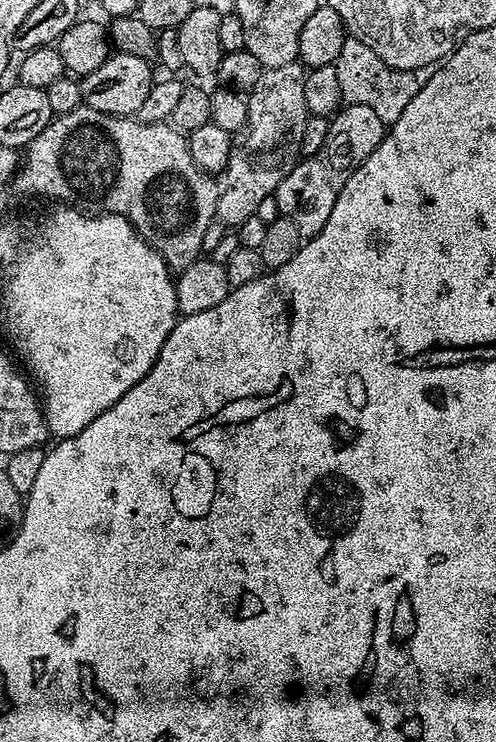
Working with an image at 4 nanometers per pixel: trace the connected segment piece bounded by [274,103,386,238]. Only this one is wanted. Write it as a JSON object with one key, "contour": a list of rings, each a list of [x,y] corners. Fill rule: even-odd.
{"contour":[[[347,104],[331,117],[326,142],[318,150],[318,154],[305,156],[288,174],[282,178],[274,193],[278,202],[278,210],[283,219],[294,222],[298,226],[301,238],[318,235],[322,226],[326,226],[326,218],[330,218],[330,210],[334,210],[334,202],[338,202],[338,194],[342,186],[350,178],[350,174],[382,142],[386,125],[374,114],[370,106]]]}

